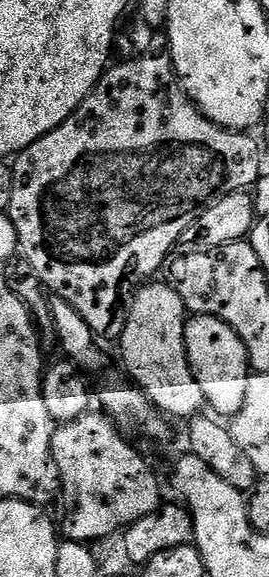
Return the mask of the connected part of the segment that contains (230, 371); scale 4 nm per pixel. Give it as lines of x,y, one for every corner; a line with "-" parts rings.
190,316
185,322
185,357
194,380
205,396
205,405
222,413
225,419
239,411
245,383
251,376
249,356
235,331
214,317

